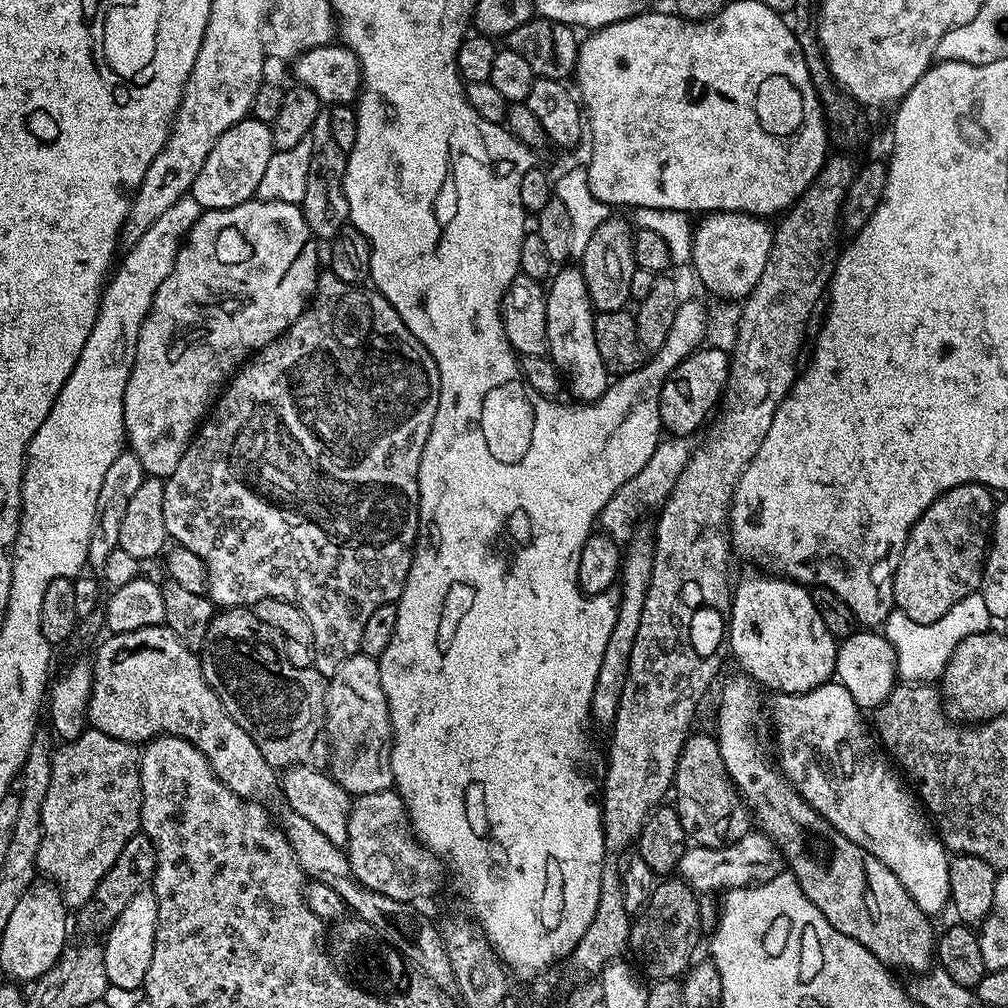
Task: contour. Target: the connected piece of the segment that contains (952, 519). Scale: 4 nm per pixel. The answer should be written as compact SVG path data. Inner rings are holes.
M959 484L949 492L943 492L918 518L918 522L914 522L892 583L892 603L899 612L906 614L906 618L919 624L929 624L942 618L942 614L962 602L962 598L979 589L992 531L992 496L993 493L982 484Z

